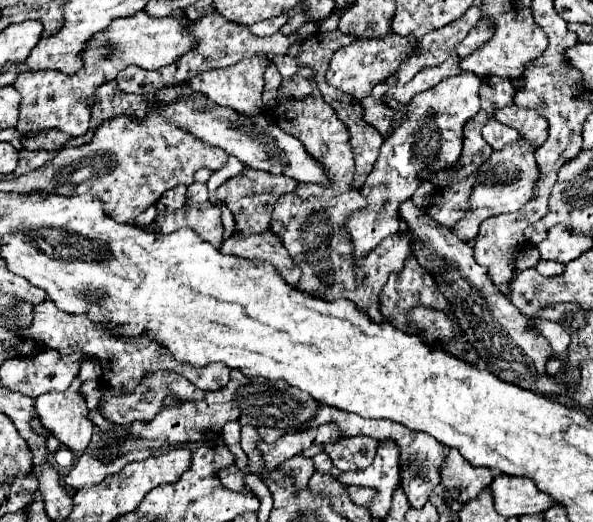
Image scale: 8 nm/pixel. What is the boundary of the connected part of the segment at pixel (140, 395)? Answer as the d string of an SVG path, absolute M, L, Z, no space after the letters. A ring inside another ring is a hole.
M149 373L143 377L143 381L135 387L133 393L115 395L111 389L107 389L99 403L99 411L115 425L127 427L127 425L131 425L131 421L151 421L151 417L155 417L165 407L163 401L169 395L173 395L179 401L199 401L205 397L205 391L195 389L185 377L179 377L177 373Z

